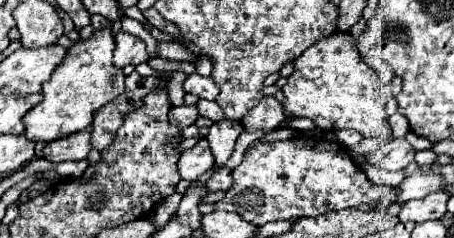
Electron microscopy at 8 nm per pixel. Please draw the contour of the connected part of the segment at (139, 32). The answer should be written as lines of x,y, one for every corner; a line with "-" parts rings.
123,17
123,19
121,19
121,23
123,23
123,31
133,33
133,35
137,35
139,39
143,39
143,41
145,41
145,45
147,45
149,55
151,55
151,57
155,57
155,39
151,37
151,33
149,33
149,31
139,23
139,21
135,21
135,19

